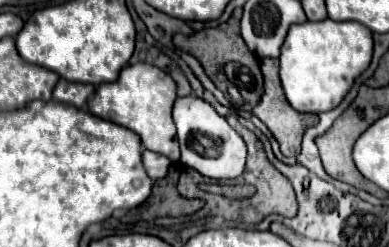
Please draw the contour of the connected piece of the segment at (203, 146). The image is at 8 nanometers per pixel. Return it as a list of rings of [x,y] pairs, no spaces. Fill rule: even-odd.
[[[188,95],[180,97],[174,103],[174,123],[178,127],[178,139],[180,139],[180,149],[182,157],[180,161],[186,167],[196,169],[200,175],[208,179],[218,179],[218,181],[228,181],[236,179],[244,173],[246,167],[246,143],[244,139],[228,125],[228,121],[216,113],[216,109],[206,103],[200,97]]]

